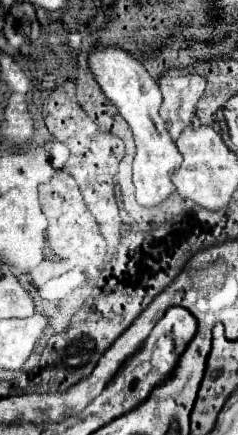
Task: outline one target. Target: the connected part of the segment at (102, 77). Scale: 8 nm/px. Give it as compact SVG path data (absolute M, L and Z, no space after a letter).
M96 44L90 50L88 66L96 82L100 84L104 96L118 108L120 116L130 124L136 140L136 158L134 158L134 186L136 186L136 200L142 206L156 206L164 202L172 192L172 174L180 168L182 154L178 152L174 140L170 138L164 120L160 118L158 110L162 104L162 92L154 78L146 72L142 62L132 58L130 52L118 46L104 46Z

